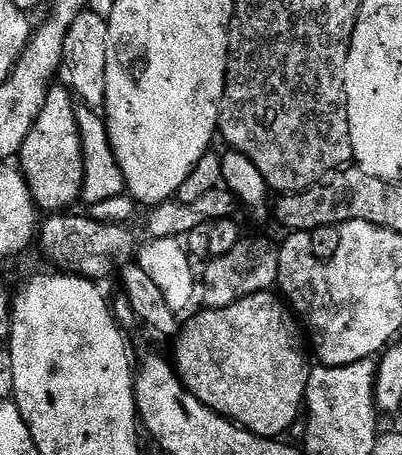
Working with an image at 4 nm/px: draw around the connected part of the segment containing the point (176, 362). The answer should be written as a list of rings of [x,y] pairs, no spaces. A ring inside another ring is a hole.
[[[258,291],[228,307],[207,307],[188,323],[186,320],[174,340],[173,366],[185,386],[209,409],[266,439],[286,436],[283,434],[298,421],[299,410],[302,412],[305,407],[307,382],[313,368],[311,363],[307,364],[307,355],[303,352],[304,336],[302,339],[291,331],[282,302],[278,294]]]

